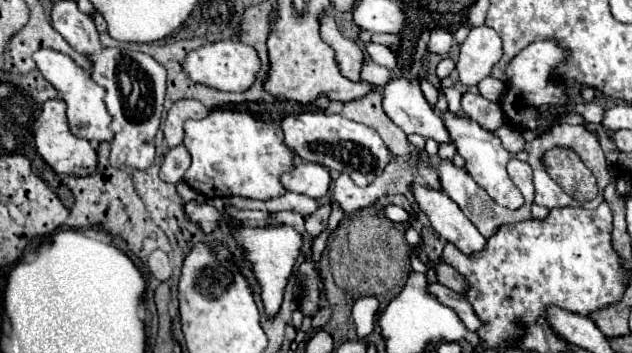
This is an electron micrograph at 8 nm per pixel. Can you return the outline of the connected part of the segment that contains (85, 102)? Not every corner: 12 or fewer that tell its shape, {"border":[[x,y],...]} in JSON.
{"border":[[34,53],[68,105],[72,135],[112,141],[104,89],[68,55]]}

